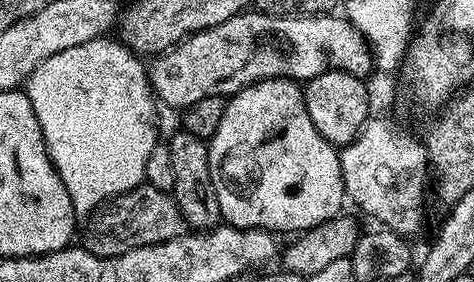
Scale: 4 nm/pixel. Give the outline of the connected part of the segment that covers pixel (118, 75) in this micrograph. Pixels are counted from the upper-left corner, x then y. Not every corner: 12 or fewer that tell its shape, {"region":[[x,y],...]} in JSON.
{"region":[[118,42],[33,69],[80,204],[142,180],[153,95]]}

